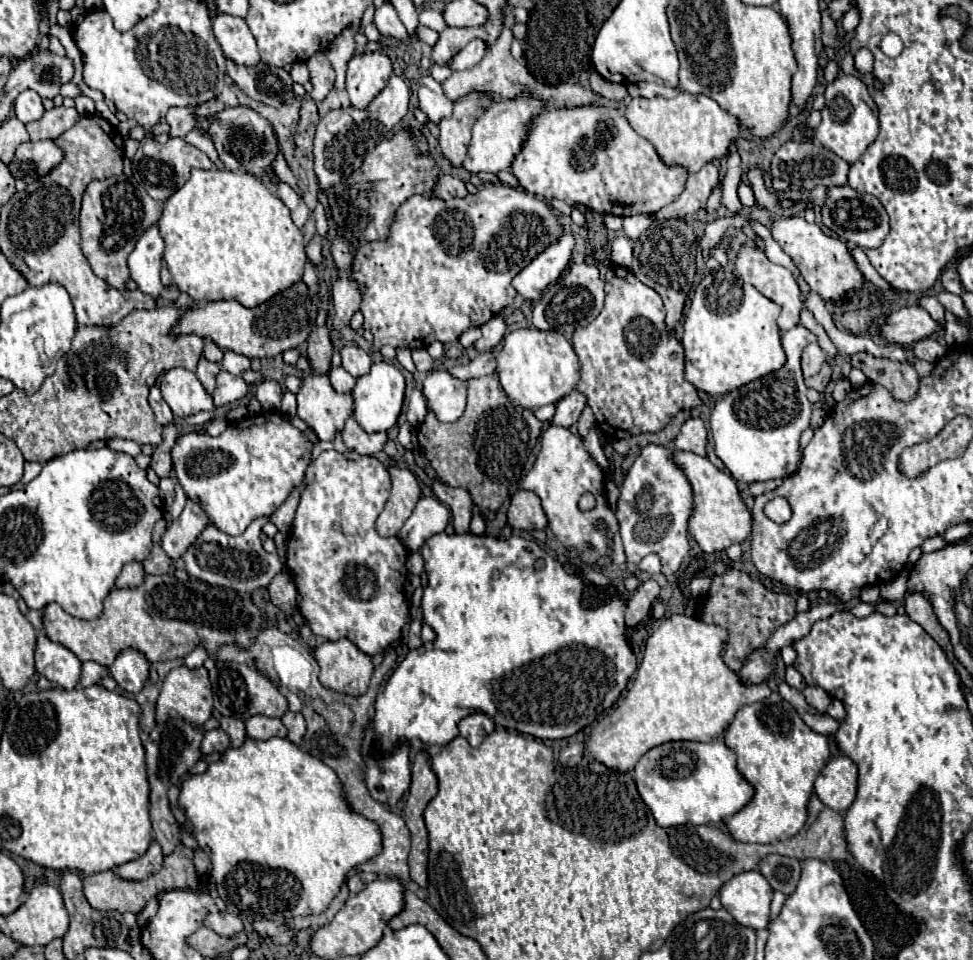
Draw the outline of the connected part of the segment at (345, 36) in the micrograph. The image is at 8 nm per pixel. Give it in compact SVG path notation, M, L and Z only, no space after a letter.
M347 27L335 37L329 45L329 49L325 51L325 55L329 57L329 61L337 73L337 81L335 81L337 91L345 89L345 65L355 52L355 33L357 33L357 27Z

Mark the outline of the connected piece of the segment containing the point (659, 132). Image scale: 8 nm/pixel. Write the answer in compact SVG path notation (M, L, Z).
M679 93L673 99L635 97L627 105L625 117L641 137L655 145L659 157L667 165L683 165L689 169L689 173L697 173L707 161L723 159L741 131L741 121L723 111L717 101L709 99L707 95L691 93Z

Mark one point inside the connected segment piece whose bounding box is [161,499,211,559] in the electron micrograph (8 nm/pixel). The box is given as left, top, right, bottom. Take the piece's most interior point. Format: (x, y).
(182, 532)

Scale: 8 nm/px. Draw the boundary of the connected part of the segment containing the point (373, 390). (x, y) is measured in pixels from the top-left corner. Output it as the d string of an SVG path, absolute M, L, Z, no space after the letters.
M385 361L373 363L371 371L367 375L359 377L357 385L353 389L357 423L367 433L389 431L397 423L397 417L401 415L403 397L405 397L405 377L403 377L403 373L395 365L391 365L391 363L385 363Z

